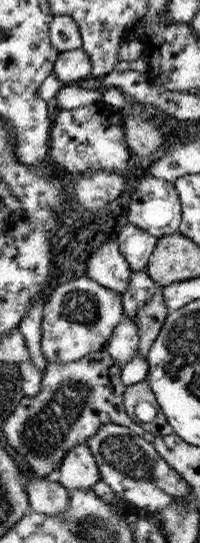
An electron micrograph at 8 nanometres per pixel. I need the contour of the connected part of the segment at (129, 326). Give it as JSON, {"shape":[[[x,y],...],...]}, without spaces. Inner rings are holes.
{"shape":[[[126,318],[118,324],[106,349],[118,361],[118,364],[124,365],[139,354],[138,344],[140,342],[141,334],[138,332],[138,325],[130,318]]]}

